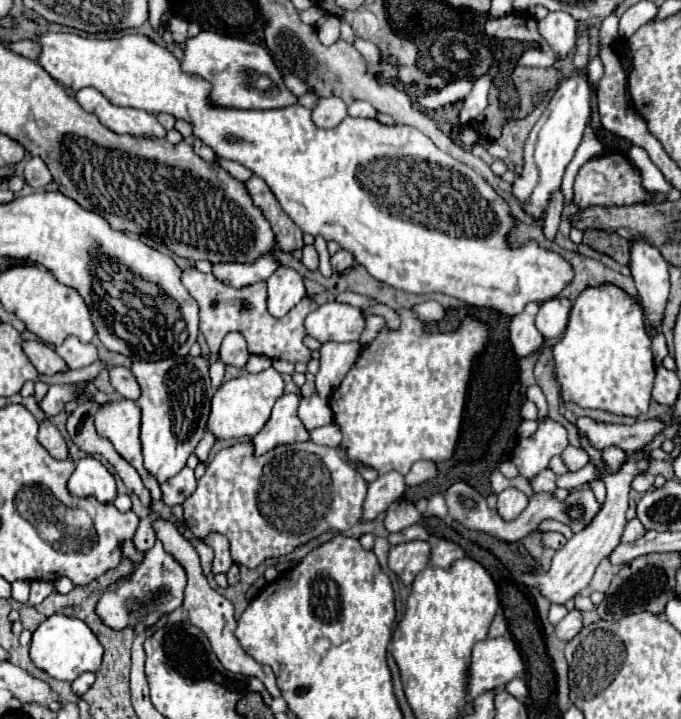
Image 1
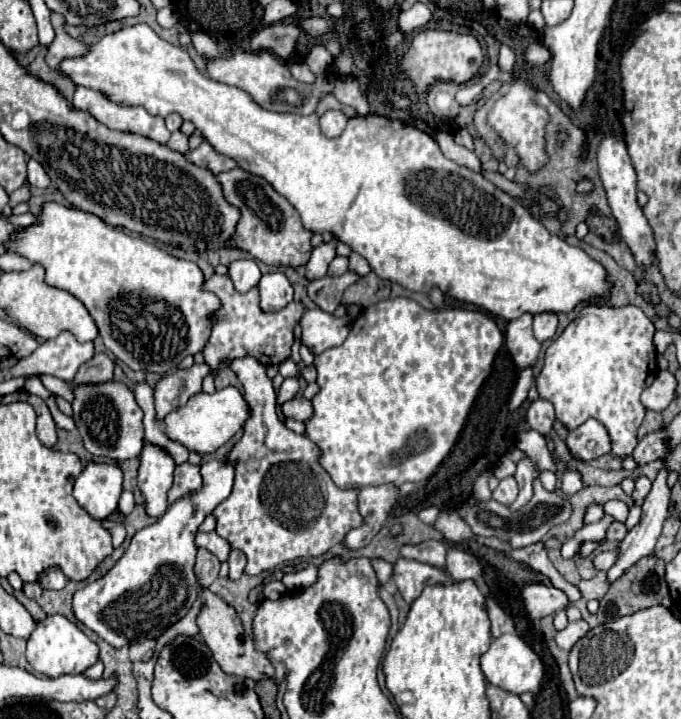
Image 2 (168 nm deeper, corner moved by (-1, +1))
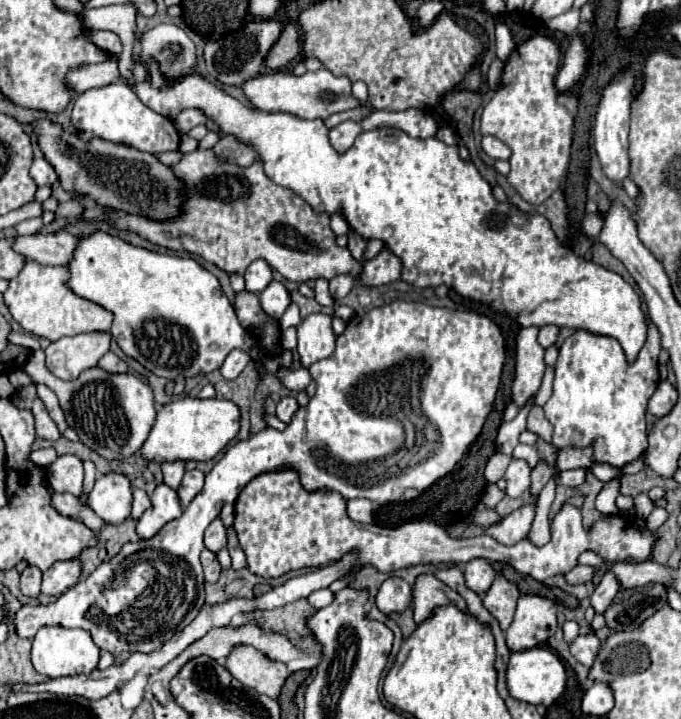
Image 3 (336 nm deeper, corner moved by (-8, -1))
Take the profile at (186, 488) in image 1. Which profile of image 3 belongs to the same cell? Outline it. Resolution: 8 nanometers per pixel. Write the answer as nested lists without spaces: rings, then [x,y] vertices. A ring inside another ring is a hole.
[[[199,469],[187,471],[183,475],[181,487],[179,487],[179,497],[181,497],[181,505],[183,507],[187,507],[191,503],[191,499],[203,489],[203,479],[205,479],[205,475]]]

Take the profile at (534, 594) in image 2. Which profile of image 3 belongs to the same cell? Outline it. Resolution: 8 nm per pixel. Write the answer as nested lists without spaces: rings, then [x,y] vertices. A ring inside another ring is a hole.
[[[521,595],[515,619],[505,631],[509,651],[527,651],[545,643],[557,631],[557,607],[551,599]]]

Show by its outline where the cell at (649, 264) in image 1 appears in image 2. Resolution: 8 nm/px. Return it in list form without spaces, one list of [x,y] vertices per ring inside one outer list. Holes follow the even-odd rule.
[[[606,135],[602,139],[600,149],[598,149],[598,167],[600,167],[600,179],[602,179],[606,195],[608,195],[608,205],[612,207],[612,215],[618,221],[620,235],[622,235],[624,243],[630,247],[630,251],[636,259],[636,265],[642,269],[648,269],[656,261],[656,241],[652,237],[652,227],[648,225],[648,219],[644,217],[644,211],[636,201],[636,193],[638,193],[636,171],[630,163],[626,145],[622,139],[618,139],[614,135]]]

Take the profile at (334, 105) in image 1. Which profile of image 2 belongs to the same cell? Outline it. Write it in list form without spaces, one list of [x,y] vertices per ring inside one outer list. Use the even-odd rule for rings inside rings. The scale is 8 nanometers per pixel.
[[[330,109],[330,111],[326,111],[326,113],[320,117],[322,133],[324,133],[326,137],[336,137],[336,135],[340,135],[340,133],[344,131],[346,121],[348,121],[348,117],[346,117],[344,111],[332,111],[332,109]]]

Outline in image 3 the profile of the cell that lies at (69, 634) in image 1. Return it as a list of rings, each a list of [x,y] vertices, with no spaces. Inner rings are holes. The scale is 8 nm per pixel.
[[[43,627],[33,637],[31,661],[33,661],[33,667],[35,667],[37,673],[47,675],[51,679],[91,673],[93,669],[97,669],[99,647],[93,643],[89,631],[83,631],[83,629],[65,629],[65,627]]]

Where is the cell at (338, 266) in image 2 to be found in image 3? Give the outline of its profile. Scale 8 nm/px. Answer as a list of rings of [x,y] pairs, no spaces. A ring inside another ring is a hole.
[[[337,275],[337,277],[333,277],[333,279],[329,281],[329,293],[331,293],[331,297],[333,297],[335,301],[341,301],[341,299],[351,291],[353,283],[355,283],[355,281],[353,281],[349,275]]]

